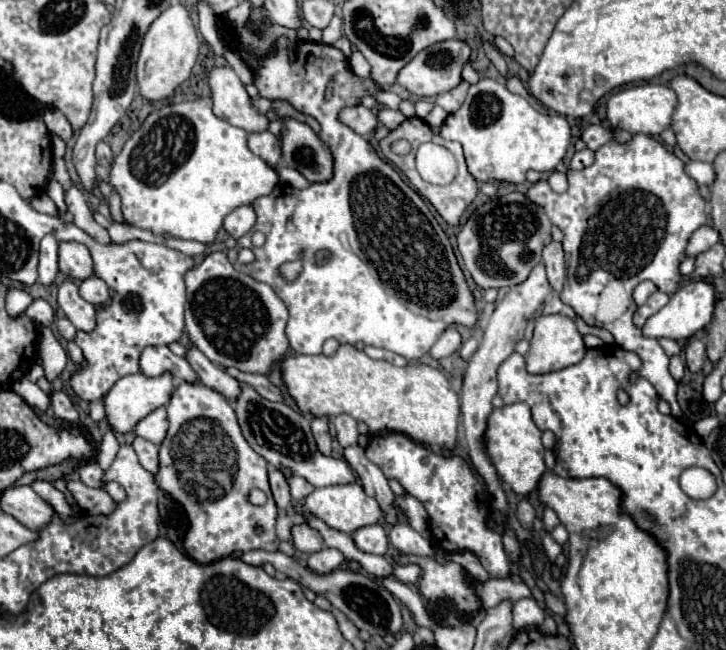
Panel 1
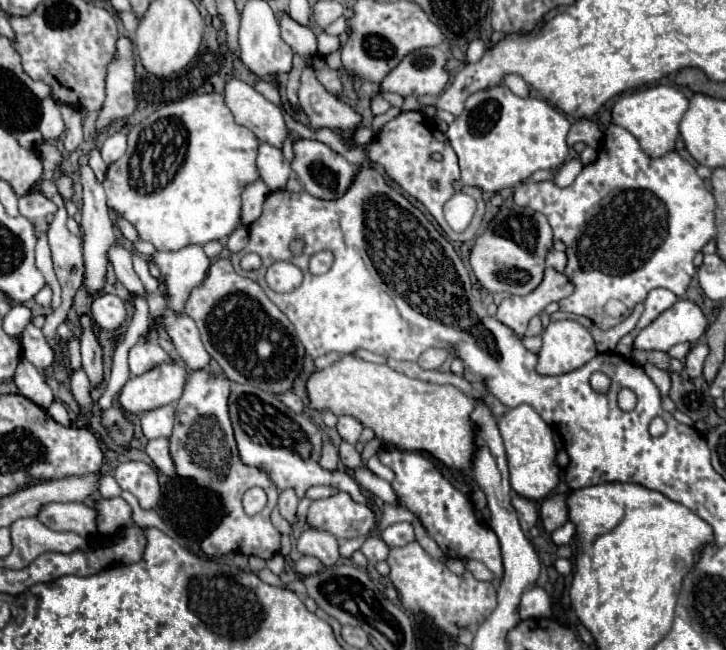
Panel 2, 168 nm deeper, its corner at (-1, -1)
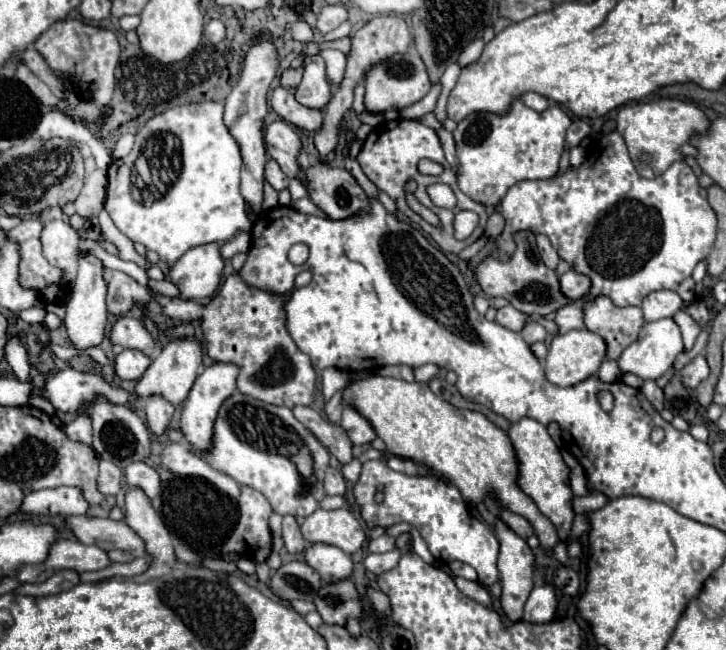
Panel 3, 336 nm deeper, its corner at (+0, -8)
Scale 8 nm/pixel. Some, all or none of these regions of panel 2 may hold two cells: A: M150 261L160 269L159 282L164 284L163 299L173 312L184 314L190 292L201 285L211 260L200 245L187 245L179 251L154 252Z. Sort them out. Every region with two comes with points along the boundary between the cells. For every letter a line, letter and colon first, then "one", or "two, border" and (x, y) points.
A: one

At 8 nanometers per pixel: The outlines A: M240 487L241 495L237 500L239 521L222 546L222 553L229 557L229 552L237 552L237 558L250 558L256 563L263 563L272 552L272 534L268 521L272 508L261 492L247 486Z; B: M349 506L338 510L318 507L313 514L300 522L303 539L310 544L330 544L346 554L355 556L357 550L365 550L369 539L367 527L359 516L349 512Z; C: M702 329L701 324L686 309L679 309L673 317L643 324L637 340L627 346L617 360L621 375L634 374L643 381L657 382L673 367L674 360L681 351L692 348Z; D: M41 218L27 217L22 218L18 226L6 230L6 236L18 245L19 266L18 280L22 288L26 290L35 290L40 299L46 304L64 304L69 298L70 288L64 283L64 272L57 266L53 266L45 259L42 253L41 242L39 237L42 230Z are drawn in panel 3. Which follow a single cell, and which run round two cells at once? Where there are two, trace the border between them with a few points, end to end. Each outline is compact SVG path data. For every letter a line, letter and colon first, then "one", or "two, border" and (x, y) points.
A: one
B: one
C: two, border (672, 317), (679, 326), (684, 348)
D: one

